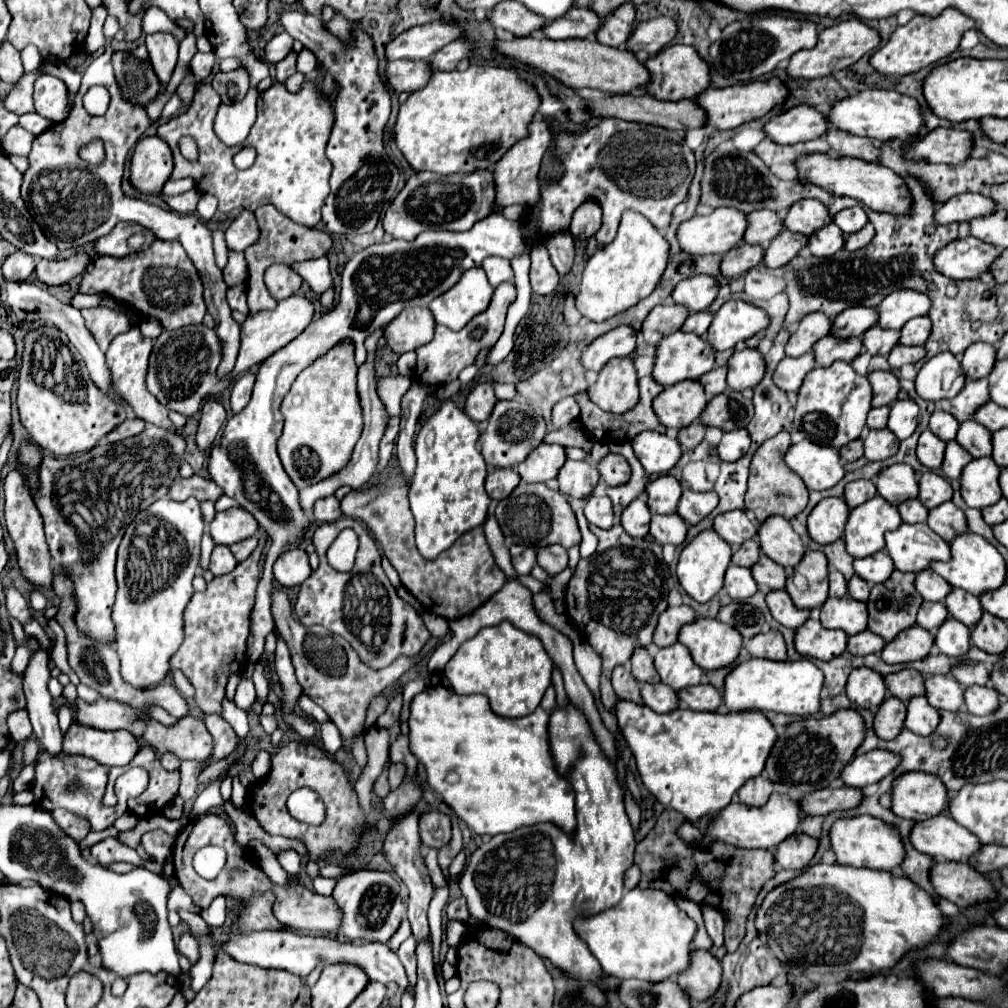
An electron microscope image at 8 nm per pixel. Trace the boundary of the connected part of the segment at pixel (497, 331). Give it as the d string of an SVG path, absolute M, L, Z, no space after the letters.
M500 283L494 291L494 297L490 301L490 307L482 313L478 313L476 317L472 317L464 329L460 331L452 331L444 325L436 325L436 335L430 343L426 343L424 347L416 349L418 353L418 365L416 365L416 375L422 381L428 381L432 385L444 385L448 381L458 379L458 373L472 365L478 351L484 347L492 347L504 329L504 321L506 321L506 311L510 307L510 303L516 299L516 287L514 283Z

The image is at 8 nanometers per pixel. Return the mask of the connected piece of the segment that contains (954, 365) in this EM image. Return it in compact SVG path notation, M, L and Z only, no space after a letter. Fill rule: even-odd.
M938 353L930 361L922 365L916 375L916 393L926 401L952 399L964 387L964 373L960 369L960 361L952 353ZM946 373L952 373L952 381L946 383Z

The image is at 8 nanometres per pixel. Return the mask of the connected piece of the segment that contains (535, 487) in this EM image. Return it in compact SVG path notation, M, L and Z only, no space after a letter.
M520 483L510 497L496 505L496 519L504 537L522 547L540 549L546 545L560 543L562 547L570 549L582 541L578 521L568 499L562 493L548 489L544 483Z

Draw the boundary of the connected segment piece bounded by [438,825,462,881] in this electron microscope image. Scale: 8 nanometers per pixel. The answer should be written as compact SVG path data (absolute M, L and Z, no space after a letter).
M454 825L454 827L452 827L452 841L438 851L438 865L440 865L440 869L442 869L442 875L444 875L448 881L450 881L448 865L452 863L452 859L454 859L460 851L462 851L462 833L460 833L460 829Z

